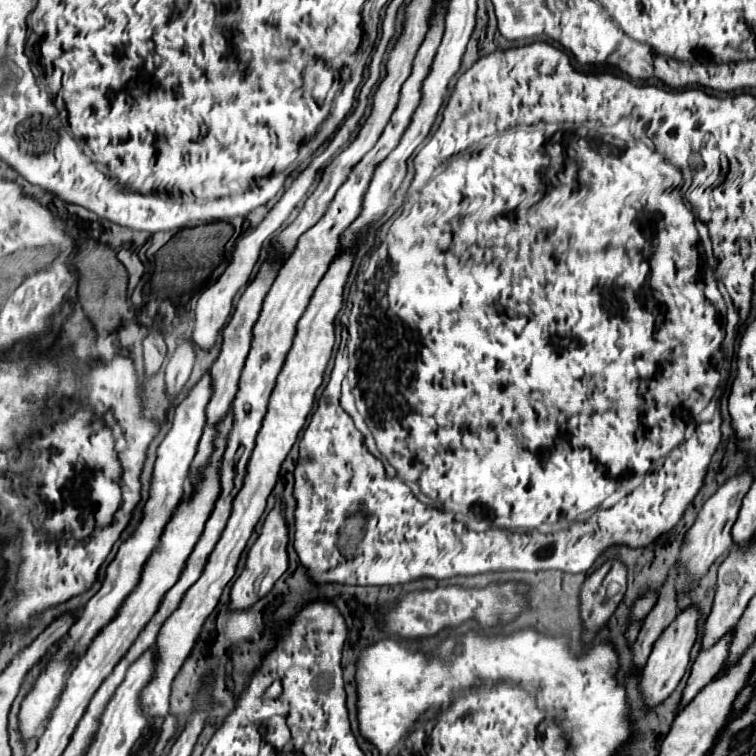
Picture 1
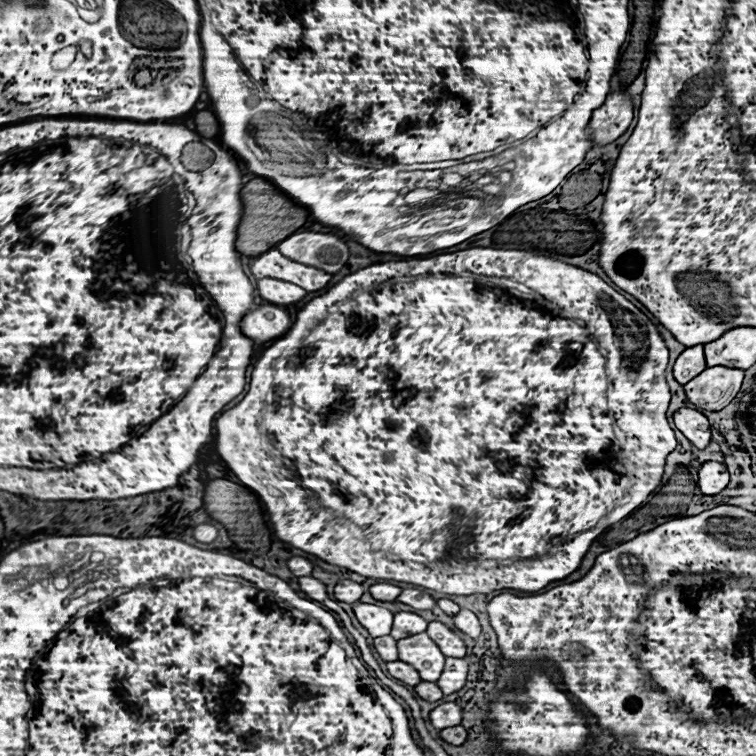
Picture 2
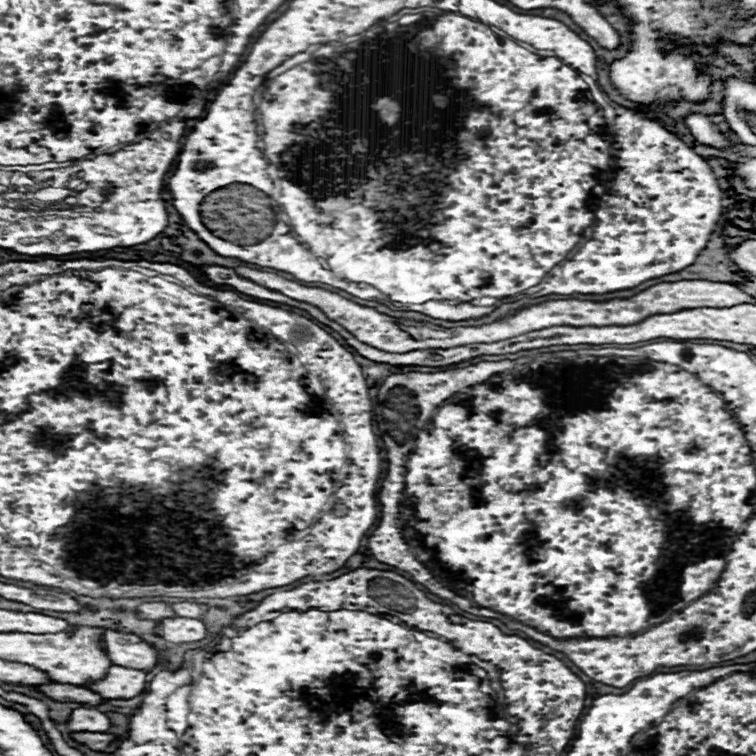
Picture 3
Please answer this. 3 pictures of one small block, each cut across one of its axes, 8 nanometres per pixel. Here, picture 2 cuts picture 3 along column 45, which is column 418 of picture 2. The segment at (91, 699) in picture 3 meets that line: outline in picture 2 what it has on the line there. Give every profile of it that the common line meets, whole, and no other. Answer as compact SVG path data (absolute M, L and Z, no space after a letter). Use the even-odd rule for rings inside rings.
M420 682L414 690L416 690L416 694L420 698L424 698L428 702L436 702L436 700L440 700L444 696L442 690L438 688L438 684L434 684L434 682Z

